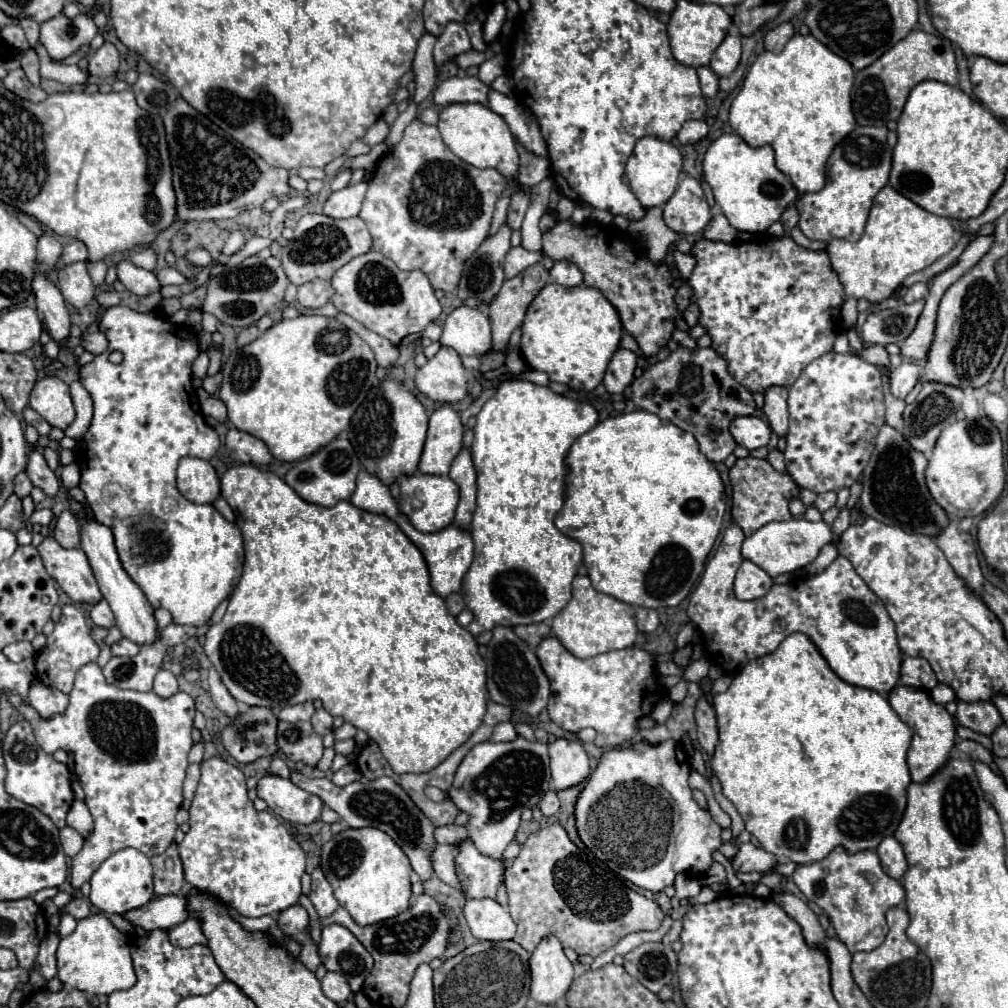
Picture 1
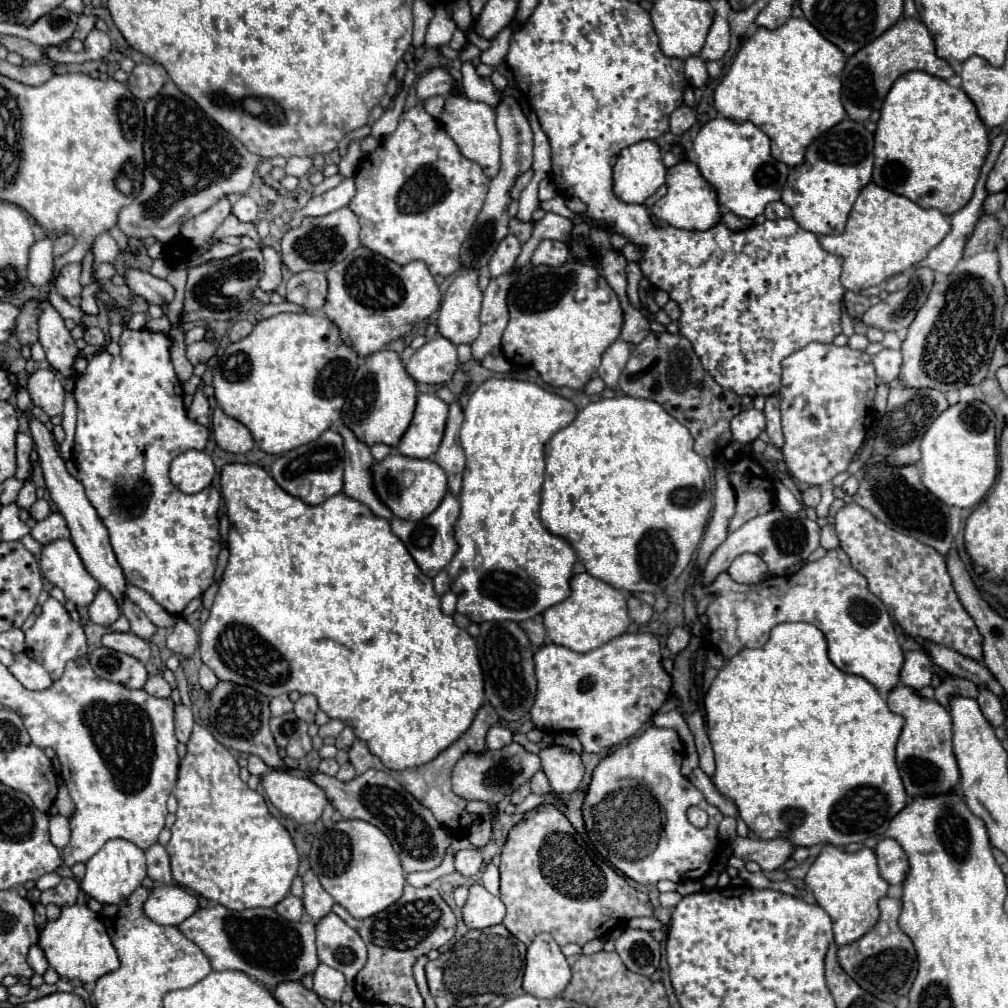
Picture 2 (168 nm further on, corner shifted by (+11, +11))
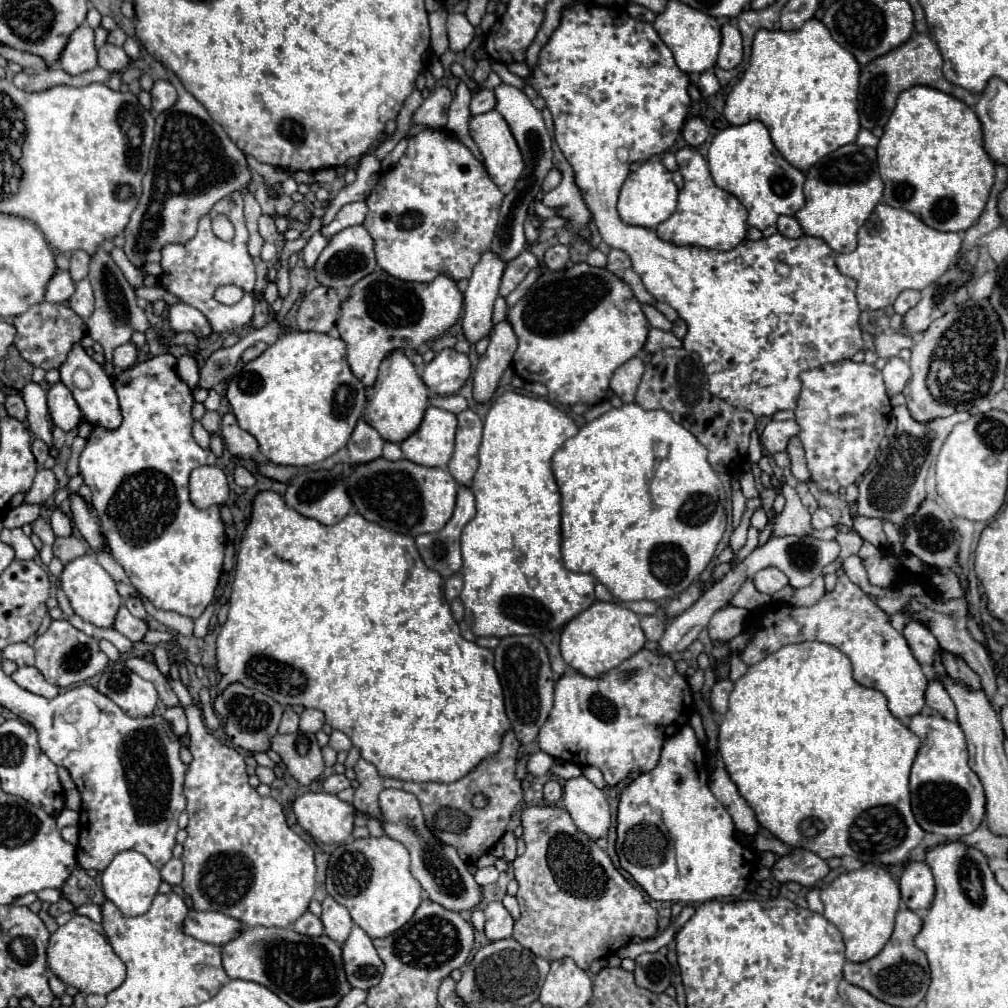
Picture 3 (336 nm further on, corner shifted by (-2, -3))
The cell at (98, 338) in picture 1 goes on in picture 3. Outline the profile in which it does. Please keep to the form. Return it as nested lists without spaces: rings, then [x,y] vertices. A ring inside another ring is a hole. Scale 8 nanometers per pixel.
[[[132,342],[116,348],[116,352],[114,352],[114,366],[118,370],[132,368],[136,364],[136,360],[138,360],[138,348]]]

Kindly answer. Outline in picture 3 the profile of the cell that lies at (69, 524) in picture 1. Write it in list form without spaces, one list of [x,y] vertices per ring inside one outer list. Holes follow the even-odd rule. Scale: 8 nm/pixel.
[[[68,536],[68,538],[56,538],[54,542],[54,556],[58,556],[62,560],[62,564],[72,562],[78,556],[84,556],[88,552],[88,546],[84,540],[76,538],[76,536]]]

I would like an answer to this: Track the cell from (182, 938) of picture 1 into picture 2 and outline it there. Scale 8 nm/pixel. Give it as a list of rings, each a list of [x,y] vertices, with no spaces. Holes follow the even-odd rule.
[[[223,906],[201,908],[193,918],[185,918],[185,922],[177,924],[177,930],[209,956],[215,970],[241,970],[267,988],[273,988],[283,980],[301,980],[319,964],[315,924],[289,922],[273,908],[251,908],[241,912]]]

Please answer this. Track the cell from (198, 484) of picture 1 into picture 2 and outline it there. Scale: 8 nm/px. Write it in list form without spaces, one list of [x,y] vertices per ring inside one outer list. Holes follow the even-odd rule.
[[[187,450],[171,462],[171,482],[185,494],[201,492],[215,476],[213,460],[199,450]]]

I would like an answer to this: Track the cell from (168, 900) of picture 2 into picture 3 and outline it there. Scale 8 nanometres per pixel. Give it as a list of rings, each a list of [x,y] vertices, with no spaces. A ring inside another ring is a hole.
[[[190,910],[184,920],[184,932],[196,940],[224,946],[240,934],[240,920],[234,920],[220,912],[196,912]]]

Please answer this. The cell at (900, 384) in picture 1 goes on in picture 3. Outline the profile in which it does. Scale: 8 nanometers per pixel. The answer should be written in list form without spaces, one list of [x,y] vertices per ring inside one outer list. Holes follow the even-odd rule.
[[[894,356],[894,358],[886,360],[882,374],[884,374],[884,384],[886,384],[888,396],[894,396],[894,394],[900,394],[904,390],[906,382],[910,380],[910,366],[902,358]]]

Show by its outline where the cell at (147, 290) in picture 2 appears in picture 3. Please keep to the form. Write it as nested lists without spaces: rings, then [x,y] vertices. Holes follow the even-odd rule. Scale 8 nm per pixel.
[[[172,304],[168,320],[174,332],[194,332],[200,340],[206,340],[212,334],[208,318],[190,304]]]

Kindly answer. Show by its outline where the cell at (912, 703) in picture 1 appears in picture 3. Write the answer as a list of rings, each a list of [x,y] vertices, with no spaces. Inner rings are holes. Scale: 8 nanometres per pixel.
[[[924,714],[912,716],[908,728],[922,740],[910,774],[912,812],[918,824],[924,832],[938,834],[944,840],[968,836],[986,816],[986,796],[980,778],[968,766],[968,750],[962,728],[942,716]]]

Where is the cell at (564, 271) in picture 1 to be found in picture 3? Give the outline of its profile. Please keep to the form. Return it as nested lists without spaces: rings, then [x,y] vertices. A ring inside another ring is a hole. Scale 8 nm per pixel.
[[[556,244],[552,248],[546,250],[544,254],[544,264],[550,268],[550,270],[560,270],[568,264],[570,260],[570,254],[568,254],[568,248],[562,246],[562,244]]]

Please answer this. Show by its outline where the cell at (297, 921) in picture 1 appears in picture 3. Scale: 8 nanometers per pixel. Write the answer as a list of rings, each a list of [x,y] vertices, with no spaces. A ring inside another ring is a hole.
[[[306,912],[302,918],[298,918],[292,926],[296,932],[302,932],[304,936],[320,936],[324,932],[322,922],[318,916],[314,916],[312,912]]]

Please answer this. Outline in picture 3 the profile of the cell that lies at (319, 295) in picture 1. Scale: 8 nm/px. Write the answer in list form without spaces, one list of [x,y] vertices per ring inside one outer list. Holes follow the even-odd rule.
[[[318,286],[300,302],[298,330],[328,334],[336,326],[338,312],[340,312],[338,294],[332,288]]]

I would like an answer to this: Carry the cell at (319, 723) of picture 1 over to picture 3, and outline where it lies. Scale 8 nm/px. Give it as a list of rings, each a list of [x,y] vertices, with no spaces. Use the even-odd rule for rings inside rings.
[[[306,708],[300,714],[300,730],[302,732],[318,732],[324,724],[324,714],[314,708]]]

